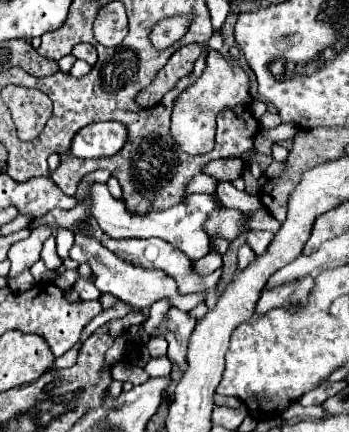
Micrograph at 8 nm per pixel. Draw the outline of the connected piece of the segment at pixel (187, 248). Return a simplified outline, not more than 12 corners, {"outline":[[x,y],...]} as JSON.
{"outline":[[104,183],[82,201],[108,237],[158,237],[188,259],[208,255],[202,223],[212,197],[140,213],[128,211]]}

